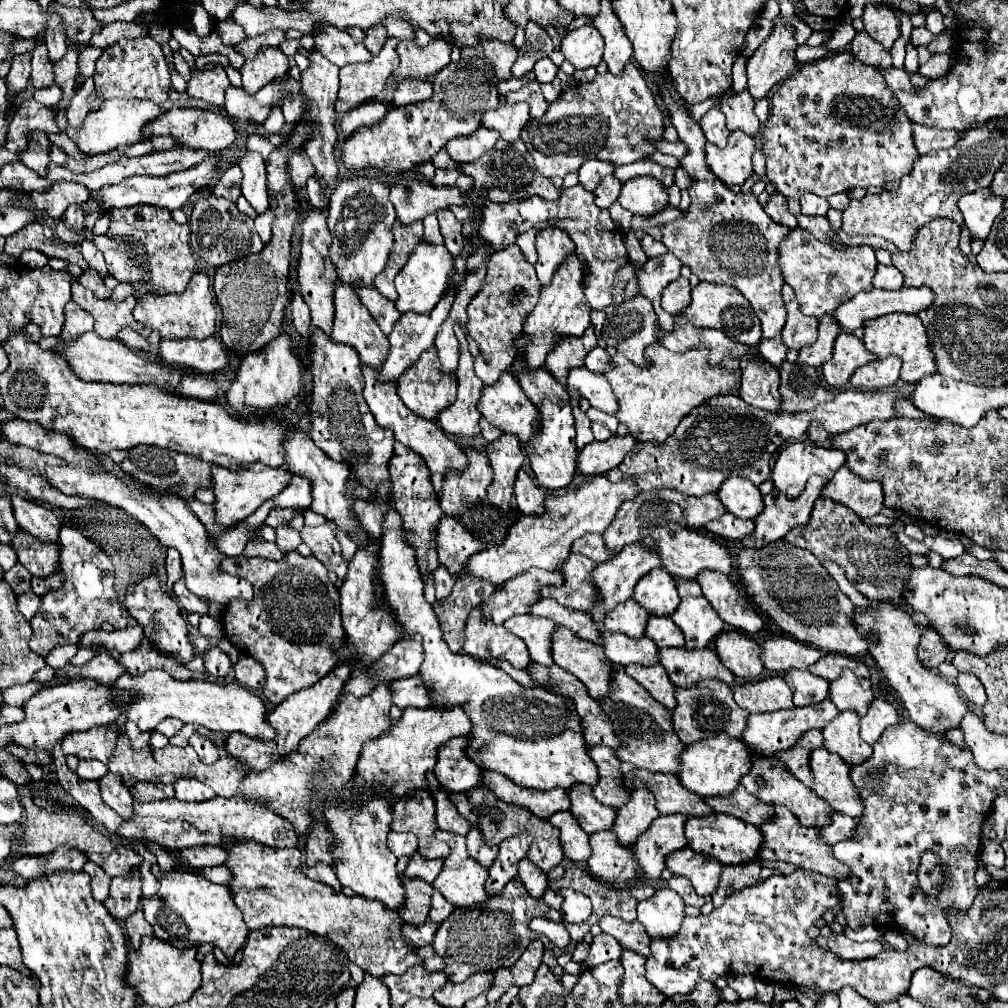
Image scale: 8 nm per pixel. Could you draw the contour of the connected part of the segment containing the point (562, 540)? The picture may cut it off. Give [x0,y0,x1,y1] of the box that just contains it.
[459,476,639,586]

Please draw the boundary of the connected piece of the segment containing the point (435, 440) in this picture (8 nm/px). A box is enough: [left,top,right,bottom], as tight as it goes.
[361,364,467,472]

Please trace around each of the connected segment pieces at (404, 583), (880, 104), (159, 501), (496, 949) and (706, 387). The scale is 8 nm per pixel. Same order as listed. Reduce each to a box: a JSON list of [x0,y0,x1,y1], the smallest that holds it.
[[377,502,597,790],[761,52,919,198],[3,420,253,604],[433,878,591,982],[603,344,741,444]]

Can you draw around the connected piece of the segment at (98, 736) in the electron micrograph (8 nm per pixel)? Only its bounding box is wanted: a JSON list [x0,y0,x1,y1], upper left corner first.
[61,726,117,762]

